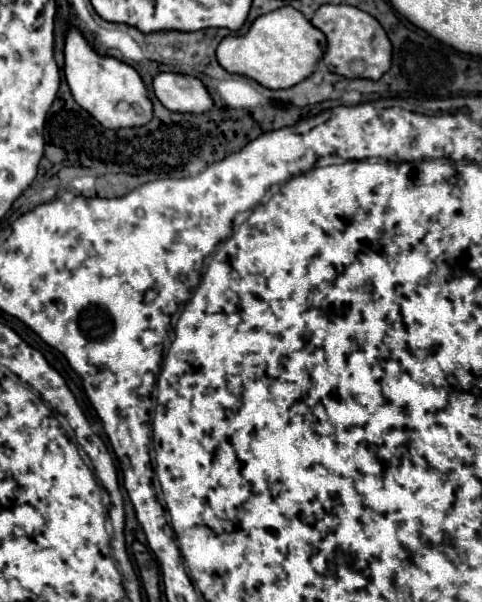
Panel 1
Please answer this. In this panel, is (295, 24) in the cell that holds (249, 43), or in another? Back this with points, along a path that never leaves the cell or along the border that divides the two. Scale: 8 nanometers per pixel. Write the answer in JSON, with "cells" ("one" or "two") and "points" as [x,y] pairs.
{"cells":"one","points":[[270,25]]}

